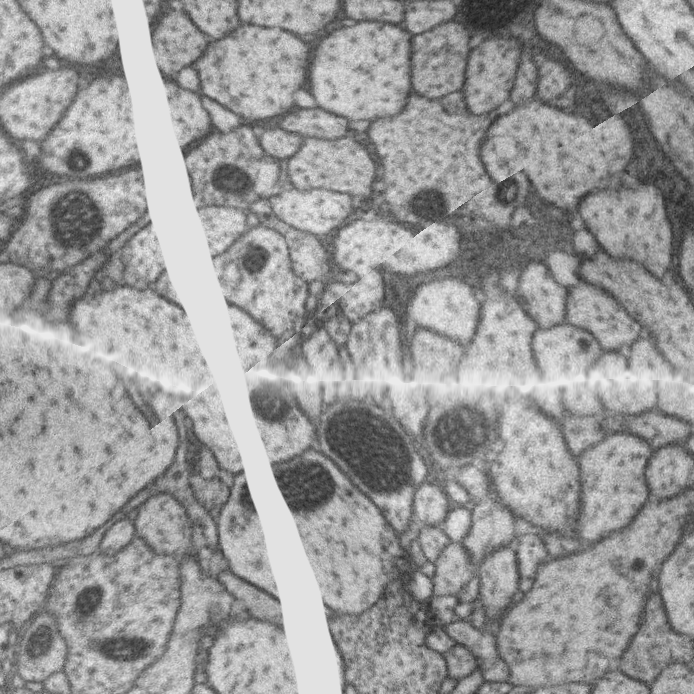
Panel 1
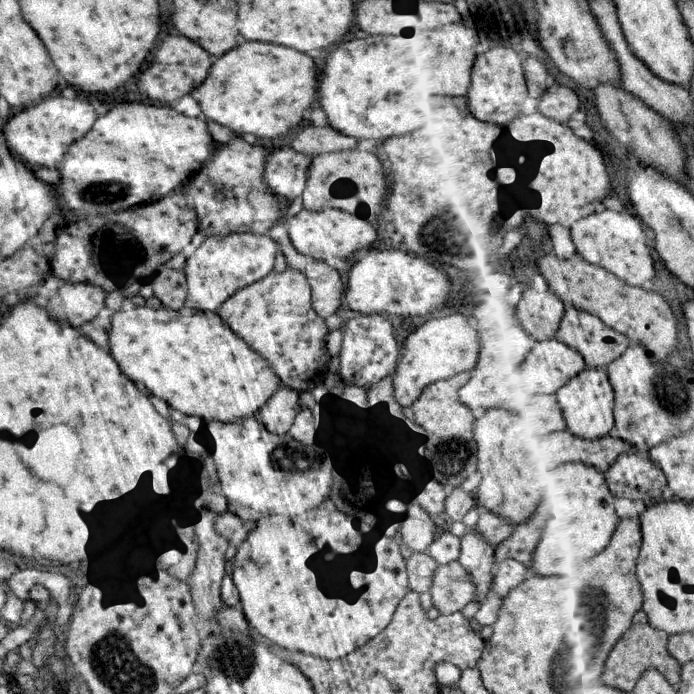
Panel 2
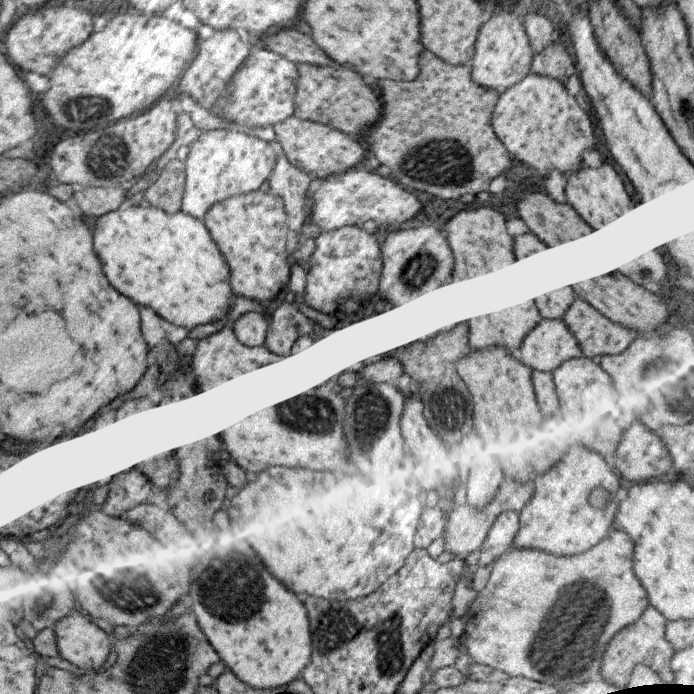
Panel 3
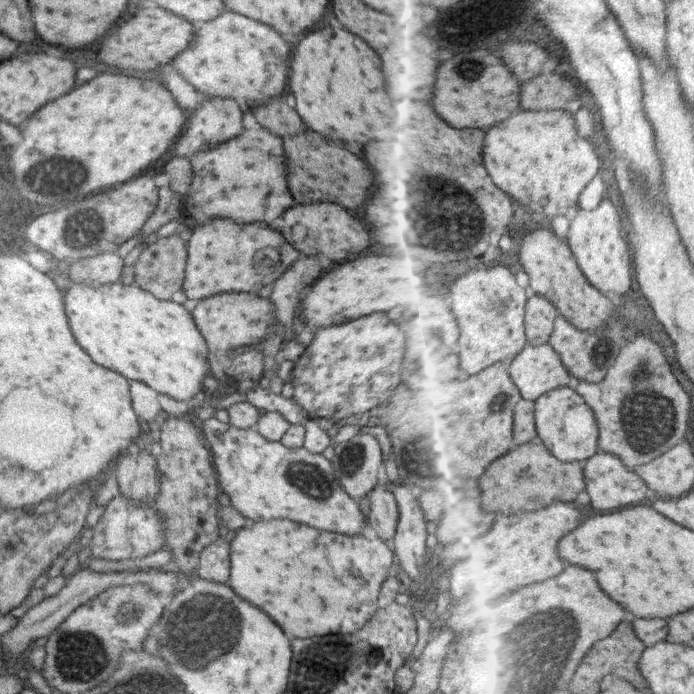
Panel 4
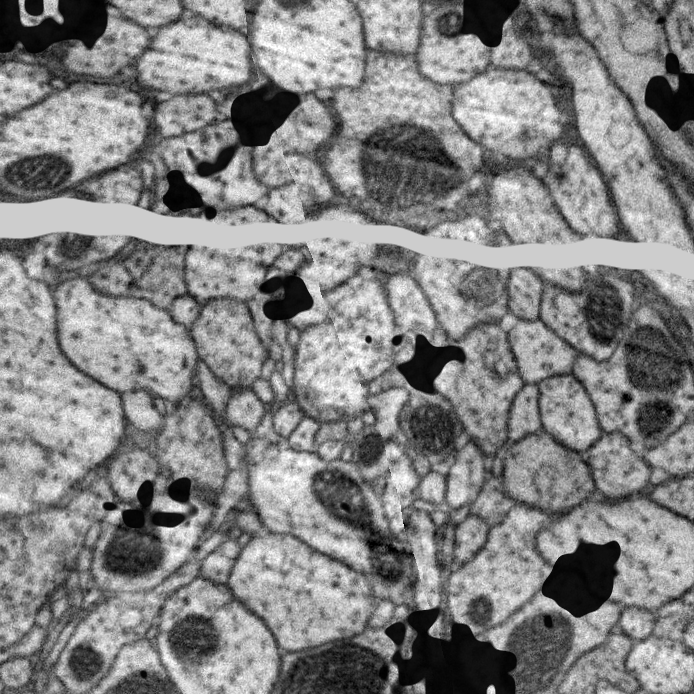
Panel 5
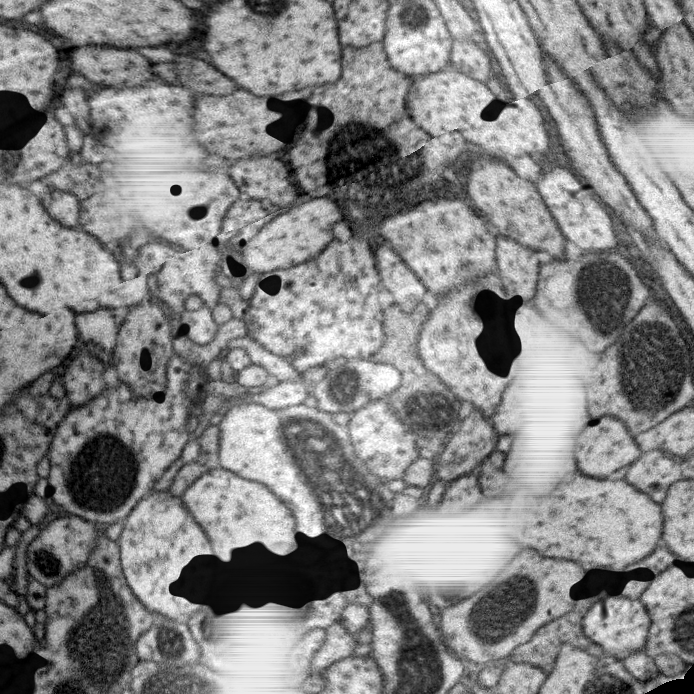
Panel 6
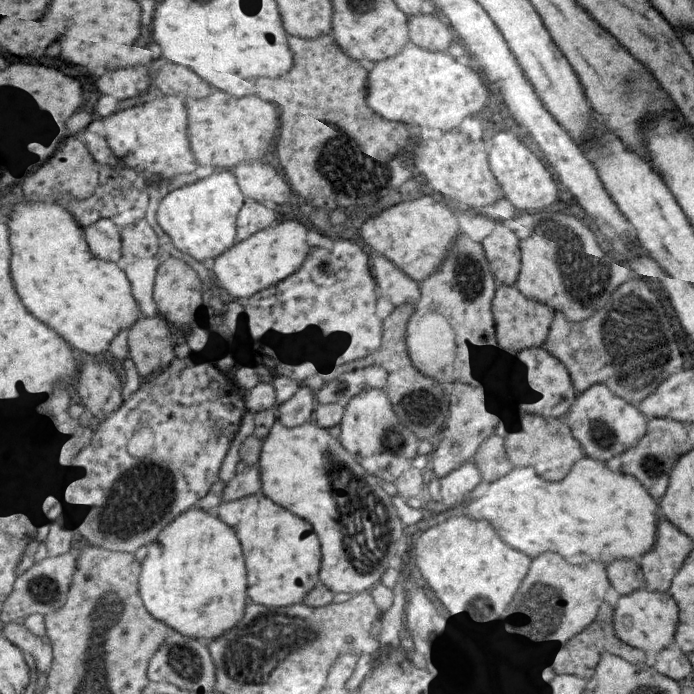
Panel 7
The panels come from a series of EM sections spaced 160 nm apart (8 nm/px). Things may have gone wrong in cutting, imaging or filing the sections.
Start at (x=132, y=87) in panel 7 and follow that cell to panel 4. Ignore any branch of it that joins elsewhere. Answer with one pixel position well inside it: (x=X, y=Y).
(x=217, y=120)

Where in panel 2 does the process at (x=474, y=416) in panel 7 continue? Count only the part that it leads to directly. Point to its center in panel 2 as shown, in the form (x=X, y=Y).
(x=477, y=557)

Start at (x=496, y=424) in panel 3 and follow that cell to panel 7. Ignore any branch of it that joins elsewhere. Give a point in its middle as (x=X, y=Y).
(x=451, y=338)

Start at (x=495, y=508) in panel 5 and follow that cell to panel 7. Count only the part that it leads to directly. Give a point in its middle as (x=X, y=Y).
(x=490, y=460)

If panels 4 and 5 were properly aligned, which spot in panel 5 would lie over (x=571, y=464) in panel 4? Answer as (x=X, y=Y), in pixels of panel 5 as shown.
(x=573, y=458)

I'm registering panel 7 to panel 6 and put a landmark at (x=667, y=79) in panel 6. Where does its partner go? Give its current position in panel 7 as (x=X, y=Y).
(x=610, y=19)

